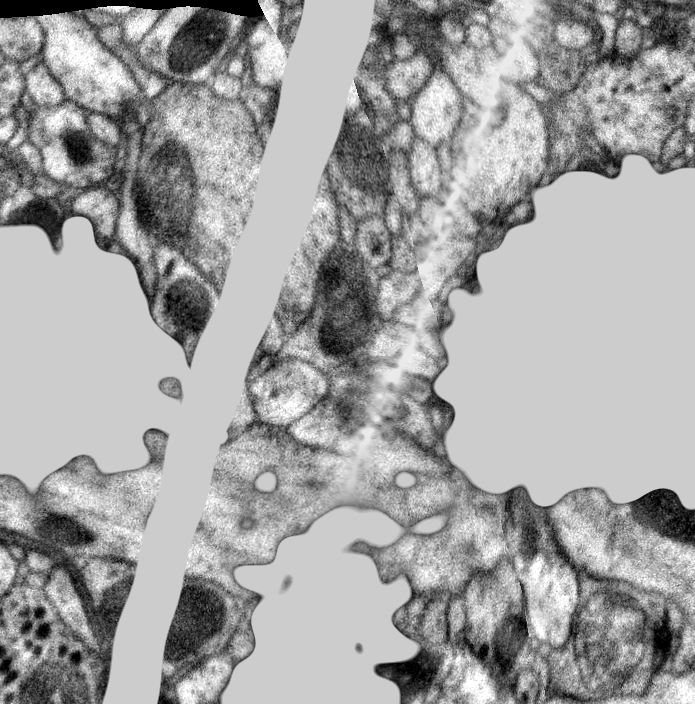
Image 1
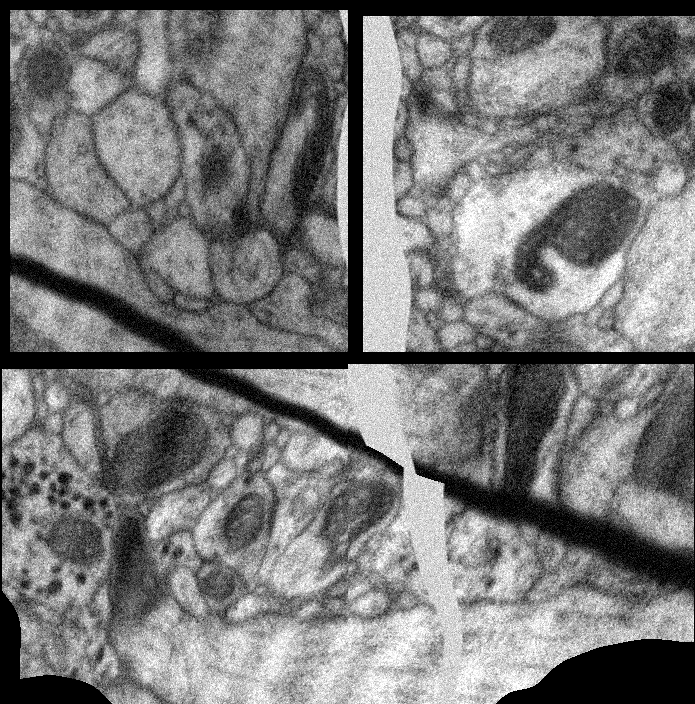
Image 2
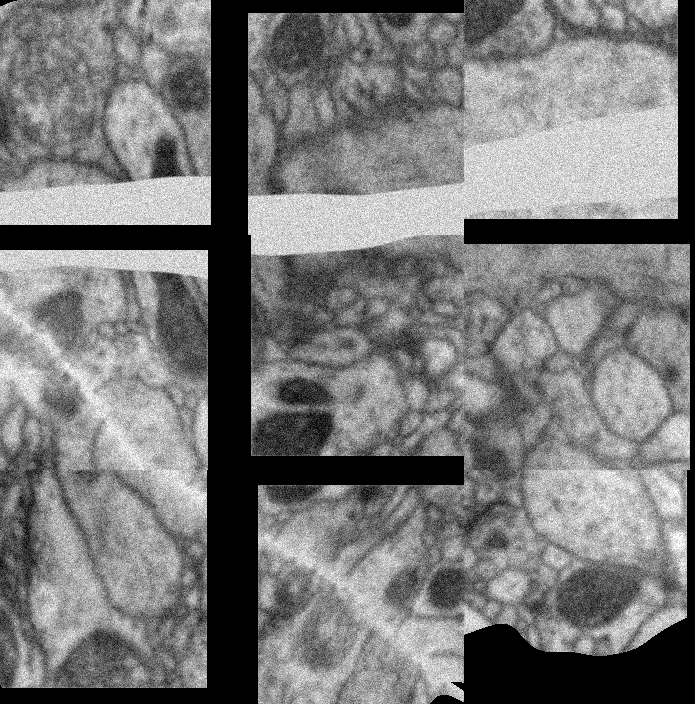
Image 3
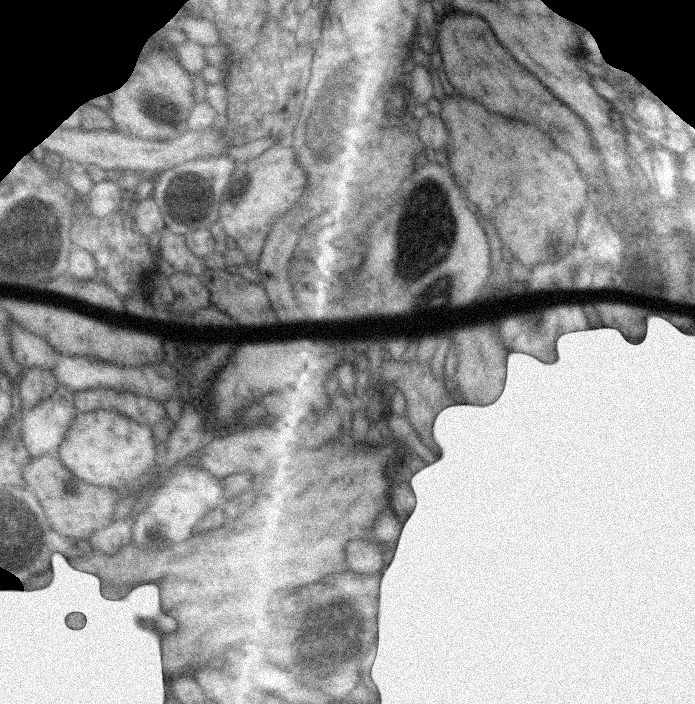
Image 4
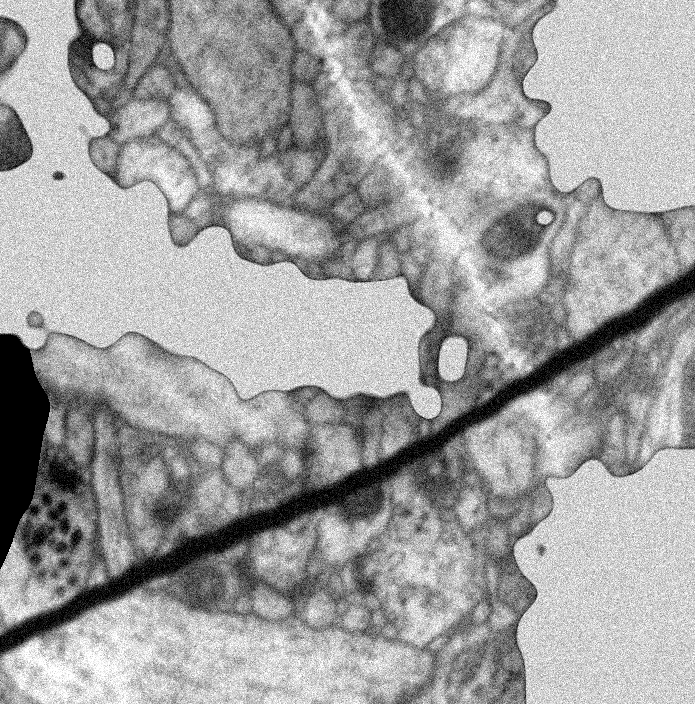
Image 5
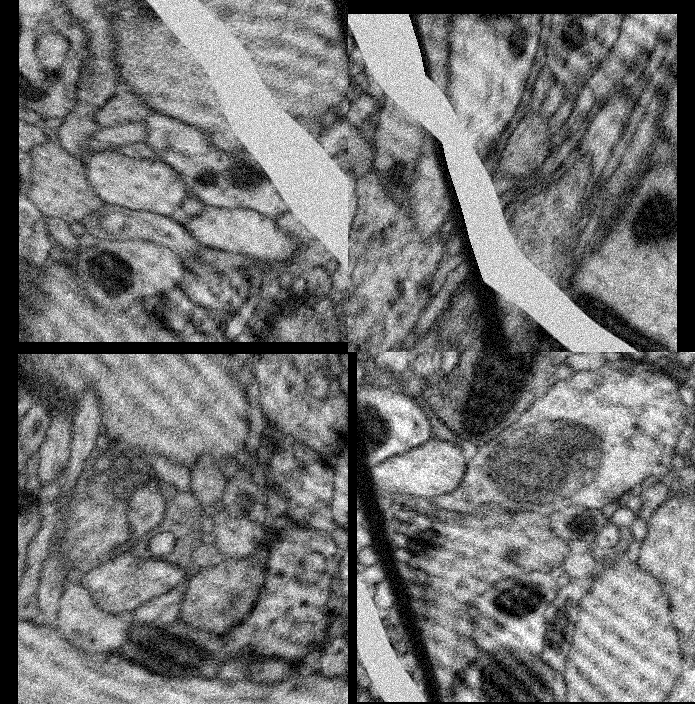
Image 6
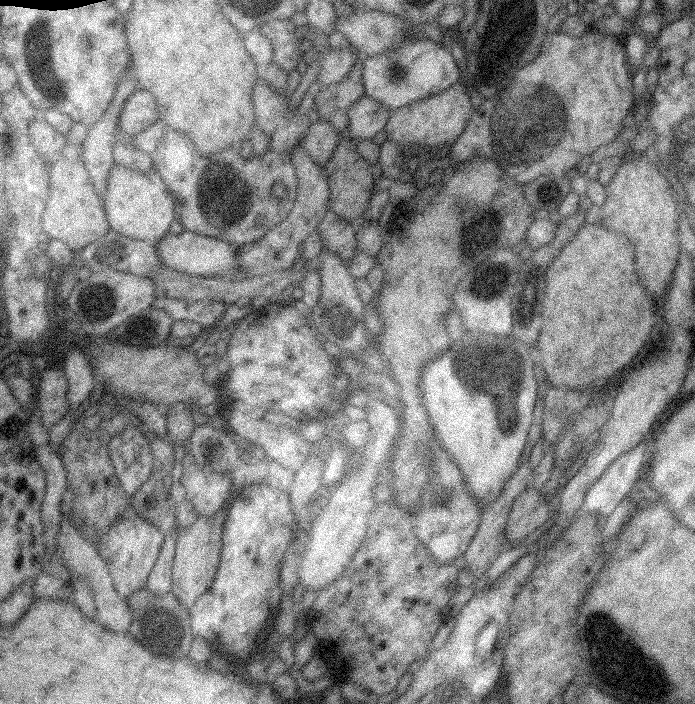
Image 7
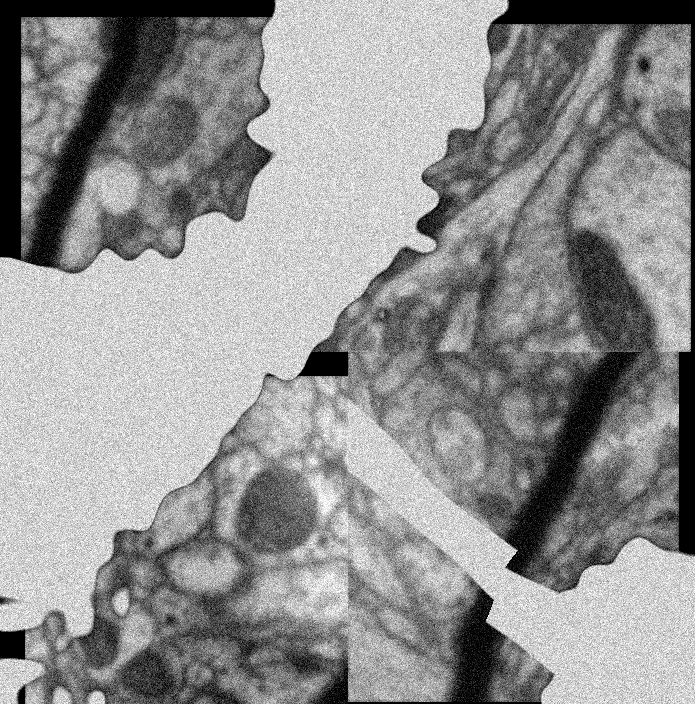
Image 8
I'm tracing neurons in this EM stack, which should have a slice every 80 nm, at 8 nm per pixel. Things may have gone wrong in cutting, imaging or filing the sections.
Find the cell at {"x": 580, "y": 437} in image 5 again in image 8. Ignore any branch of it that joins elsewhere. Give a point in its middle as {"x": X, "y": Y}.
{"x": 509, "y": 139}

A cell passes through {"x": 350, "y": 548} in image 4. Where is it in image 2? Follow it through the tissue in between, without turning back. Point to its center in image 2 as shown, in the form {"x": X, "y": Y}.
{"x": 249, "y": 433}

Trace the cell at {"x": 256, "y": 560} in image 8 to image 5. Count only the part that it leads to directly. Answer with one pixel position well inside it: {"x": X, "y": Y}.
{"x": 238, "y": 172}

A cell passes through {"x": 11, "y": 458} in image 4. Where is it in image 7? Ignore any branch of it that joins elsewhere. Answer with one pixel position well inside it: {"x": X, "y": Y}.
{"x": 49, "y": 143}

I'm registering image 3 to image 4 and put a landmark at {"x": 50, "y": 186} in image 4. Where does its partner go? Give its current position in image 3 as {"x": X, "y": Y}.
{"x": 540, "y": 621}

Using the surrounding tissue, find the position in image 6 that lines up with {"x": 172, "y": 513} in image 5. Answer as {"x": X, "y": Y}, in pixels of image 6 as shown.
{"x": 125, "y": 535}

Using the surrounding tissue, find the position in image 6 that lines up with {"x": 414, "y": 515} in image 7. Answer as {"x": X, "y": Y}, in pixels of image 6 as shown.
{"x": 396, "y": 178}

